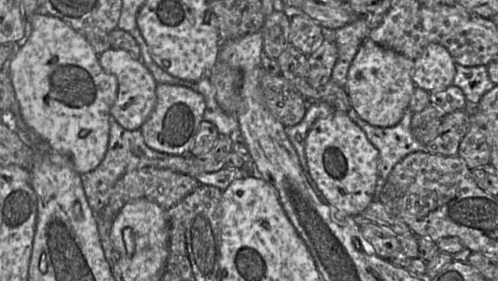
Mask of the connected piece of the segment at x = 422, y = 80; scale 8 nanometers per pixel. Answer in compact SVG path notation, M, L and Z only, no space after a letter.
M429 43L422 54L414 59L412 70L412 80L416 87L420 87L427 92L441 91L453 84L456 73L456 63L449 51L439 43Z

